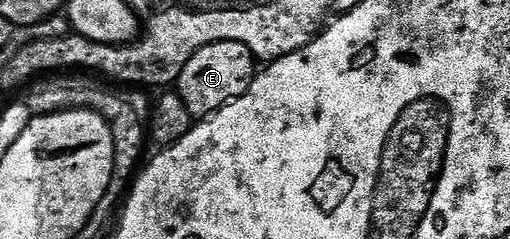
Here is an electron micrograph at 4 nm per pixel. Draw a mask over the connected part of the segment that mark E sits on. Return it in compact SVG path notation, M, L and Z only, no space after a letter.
M213 43L200 49L184 65L176 84L176 94L188 105L188 113L201 121L214 112L239 99L252 85L256 74L256 60L242 43Z

